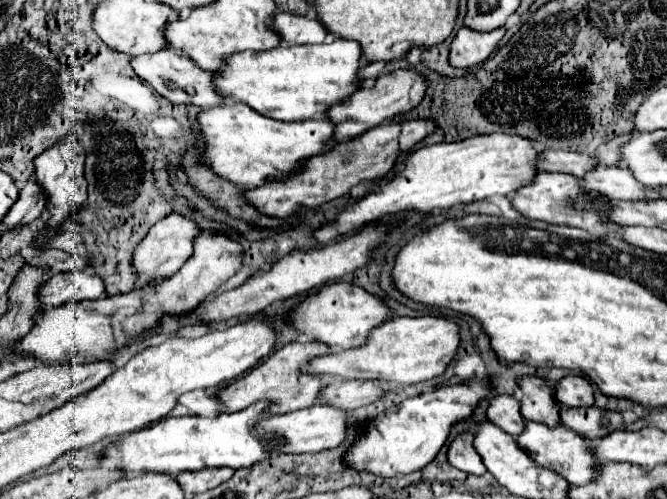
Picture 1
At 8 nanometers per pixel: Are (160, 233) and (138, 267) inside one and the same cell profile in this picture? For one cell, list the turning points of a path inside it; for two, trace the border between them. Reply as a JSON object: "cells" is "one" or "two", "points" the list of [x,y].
{"cells":"one","points":[[148,249]]}

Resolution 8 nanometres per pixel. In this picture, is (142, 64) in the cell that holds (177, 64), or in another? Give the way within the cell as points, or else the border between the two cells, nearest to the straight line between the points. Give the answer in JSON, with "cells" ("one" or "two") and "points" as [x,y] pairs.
{"cells":"one","points":[[165,57]]}

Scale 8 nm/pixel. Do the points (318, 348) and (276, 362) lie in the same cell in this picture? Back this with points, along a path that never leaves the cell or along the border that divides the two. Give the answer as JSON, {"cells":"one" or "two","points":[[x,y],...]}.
{"cells":"one","points":[[279,363]]}

